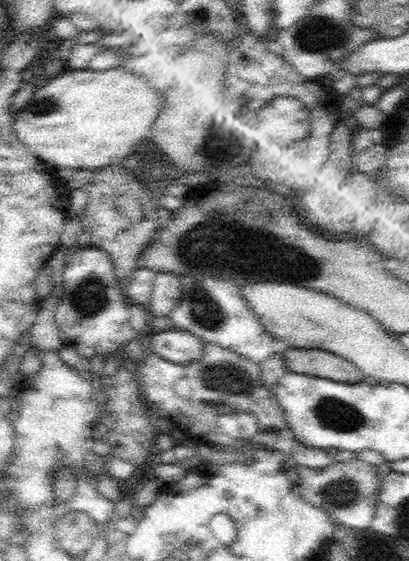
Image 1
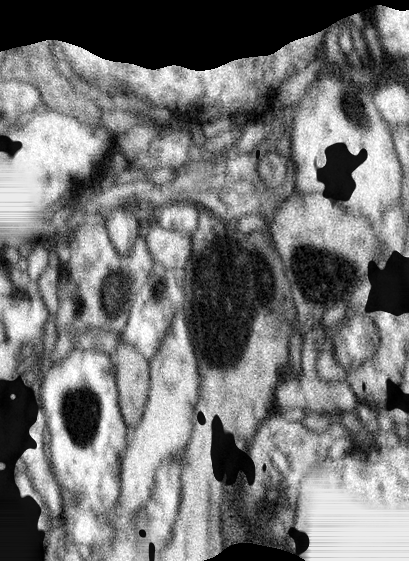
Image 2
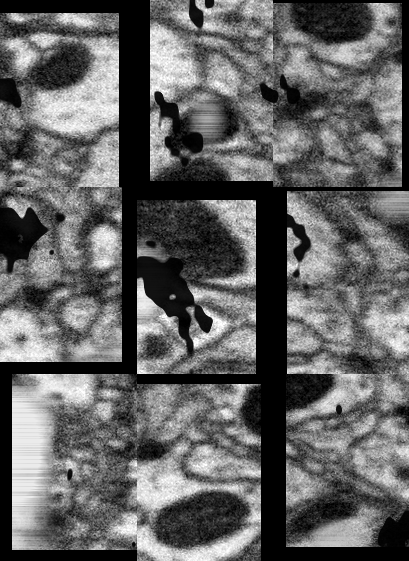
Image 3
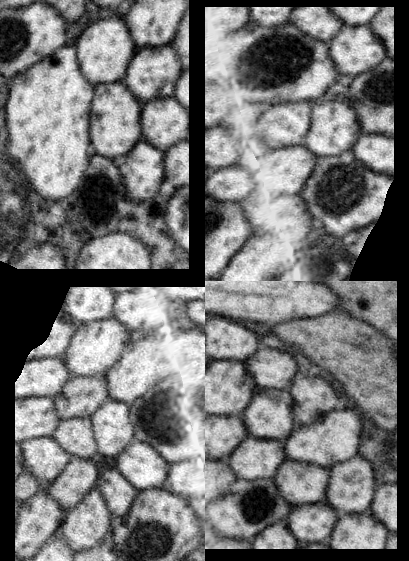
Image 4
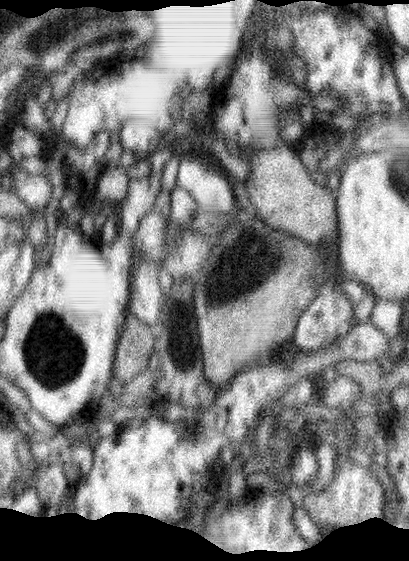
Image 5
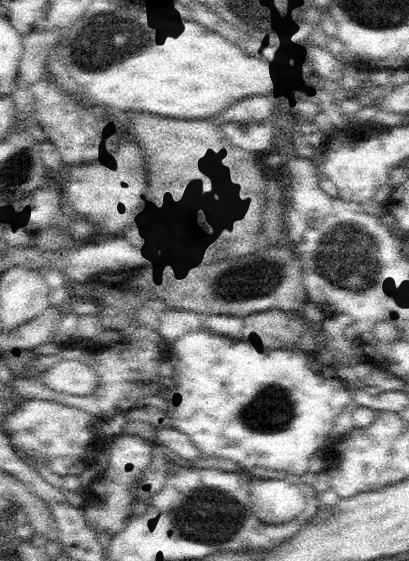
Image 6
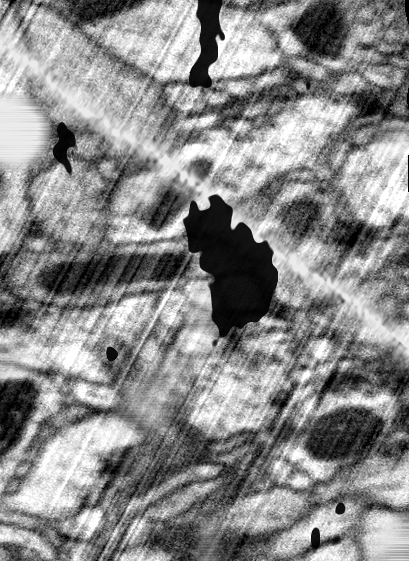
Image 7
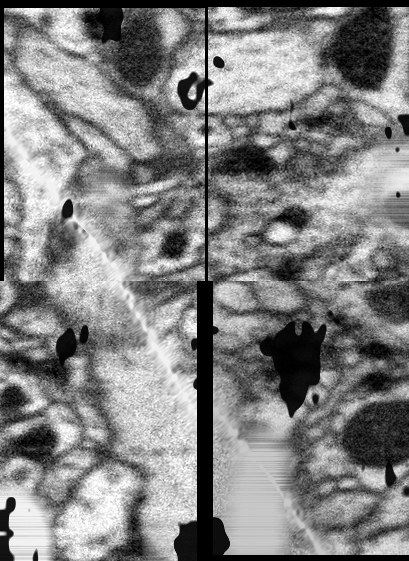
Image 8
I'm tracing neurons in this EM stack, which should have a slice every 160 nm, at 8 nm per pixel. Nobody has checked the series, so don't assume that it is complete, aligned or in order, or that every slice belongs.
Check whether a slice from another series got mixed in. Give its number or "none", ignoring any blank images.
4

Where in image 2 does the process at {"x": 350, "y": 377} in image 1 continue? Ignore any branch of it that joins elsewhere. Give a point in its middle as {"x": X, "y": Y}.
{"x": 131, "y": 371}

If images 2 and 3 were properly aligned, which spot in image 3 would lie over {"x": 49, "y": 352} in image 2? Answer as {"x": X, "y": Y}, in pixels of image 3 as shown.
{"x": 222, "y": 427}

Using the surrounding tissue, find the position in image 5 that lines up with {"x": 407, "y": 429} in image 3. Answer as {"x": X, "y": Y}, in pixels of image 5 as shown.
{"x": 8, "y": 467}

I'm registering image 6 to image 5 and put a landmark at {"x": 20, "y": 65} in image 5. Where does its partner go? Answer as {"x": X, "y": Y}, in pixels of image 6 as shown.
{"x": 0, "y": 449}

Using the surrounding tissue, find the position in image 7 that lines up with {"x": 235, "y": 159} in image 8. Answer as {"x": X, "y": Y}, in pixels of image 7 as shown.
{"x": 209, "y": 125}

